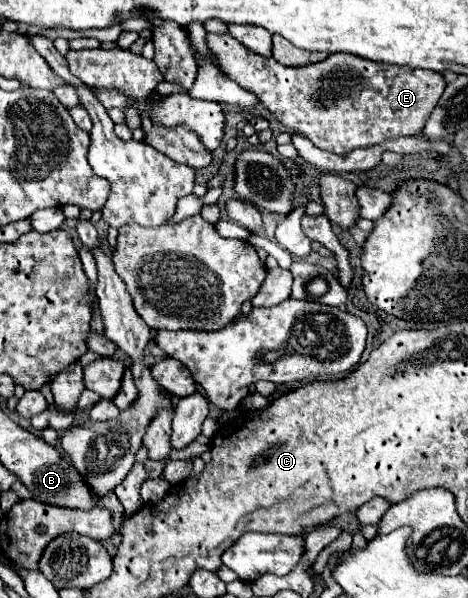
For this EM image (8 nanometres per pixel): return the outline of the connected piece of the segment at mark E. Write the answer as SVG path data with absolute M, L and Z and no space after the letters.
M228 32L226 34L206 34L206 46L220 70L234 80L240 88L256 94L256 98L290 130L298 132L314 142L320 150L328 150L334 154L348 154L354 148L366 148L380 144L388 138L412 136L424 128L426 118L438 104L444 92L442 74L422 68L406 68L386 62L364 60L354 54L330 54L324 62L308 64L300 68L290 68L278 64L274 58L264 58L260 54L252 54L246 46L240 46Z

